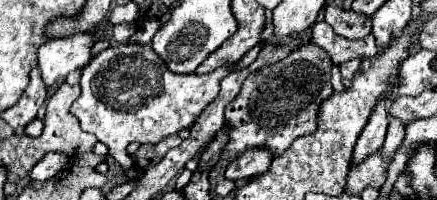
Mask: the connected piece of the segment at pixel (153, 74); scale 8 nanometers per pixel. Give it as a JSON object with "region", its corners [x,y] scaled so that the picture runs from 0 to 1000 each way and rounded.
{"region":[[[254,225],[249,245],[222,265],[199,335],[185,355],[185,475],[162,525],[162,565],[181,595],[190,655],[213,665],[231,715],[249,735],[249,775],[263,775],[263,805],[281,845],[297,845],[307,830],[302,800],[291,800],[291,725],[304,710],[318,720],[355,720],[368,705],[378,675],[410,665],[414,645],[446,615],[446,595],[460,575],[460,555],[501,475],[501,405],[524,365],[524,335],[501,335],[487,365],[474,375],[400,375],[382,345],[373,295],[341,235],[341,225]]]}

